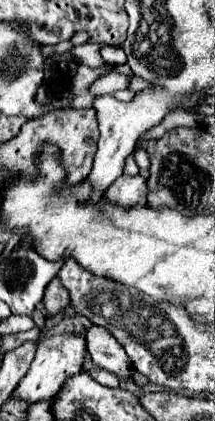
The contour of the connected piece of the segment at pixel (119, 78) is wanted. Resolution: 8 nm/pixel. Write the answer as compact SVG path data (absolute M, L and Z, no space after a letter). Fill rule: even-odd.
M112 71L112 73L106 73L106 75L98 77L98 79L90 85L88 91L90 91L92 97L100 97L100 95L106 95L106 93L114 93L114 91L118 91L118 89L128 89L128 77Z

